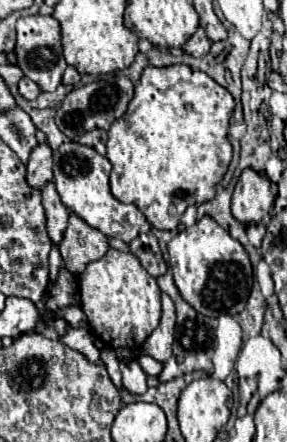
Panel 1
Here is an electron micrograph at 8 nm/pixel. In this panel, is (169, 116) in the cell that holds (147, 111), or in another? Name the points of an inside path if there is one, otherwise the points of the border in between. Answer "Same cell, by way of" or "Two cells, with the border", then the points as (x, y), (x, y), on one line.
Same cell, by way of (158, 113)

